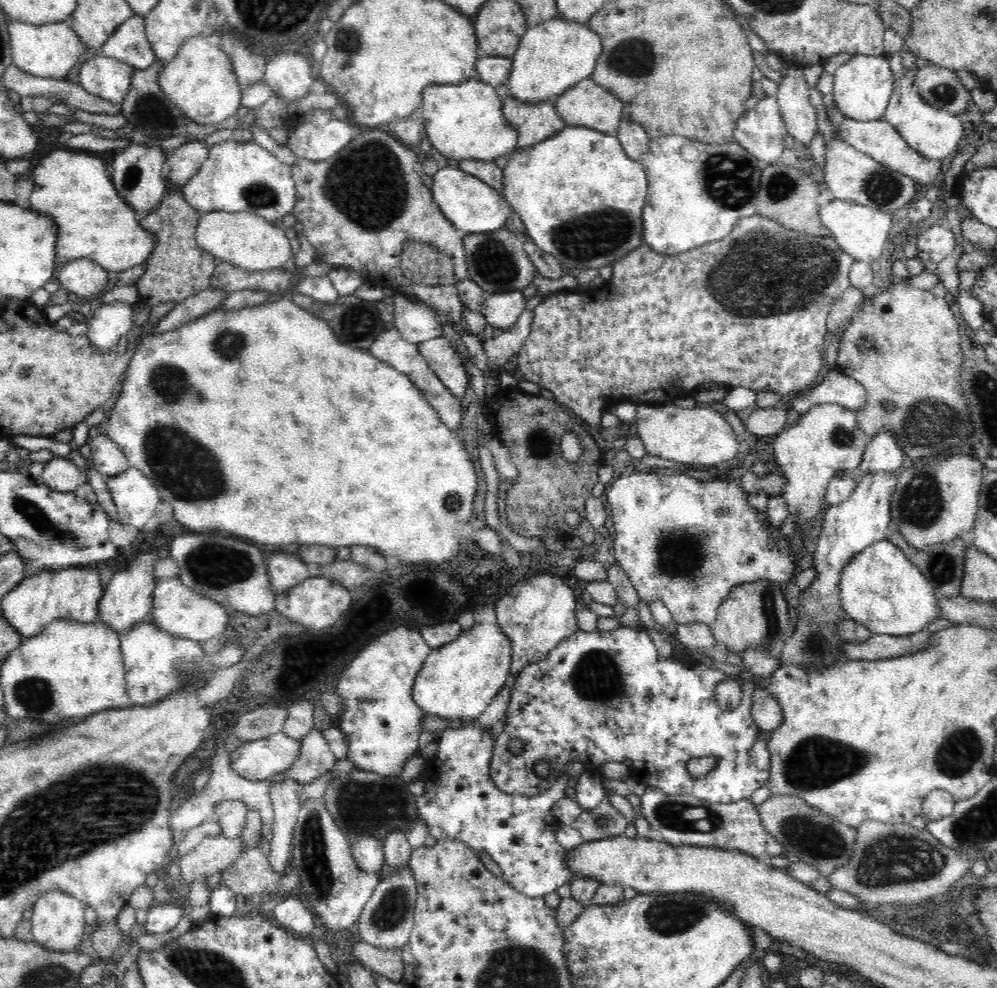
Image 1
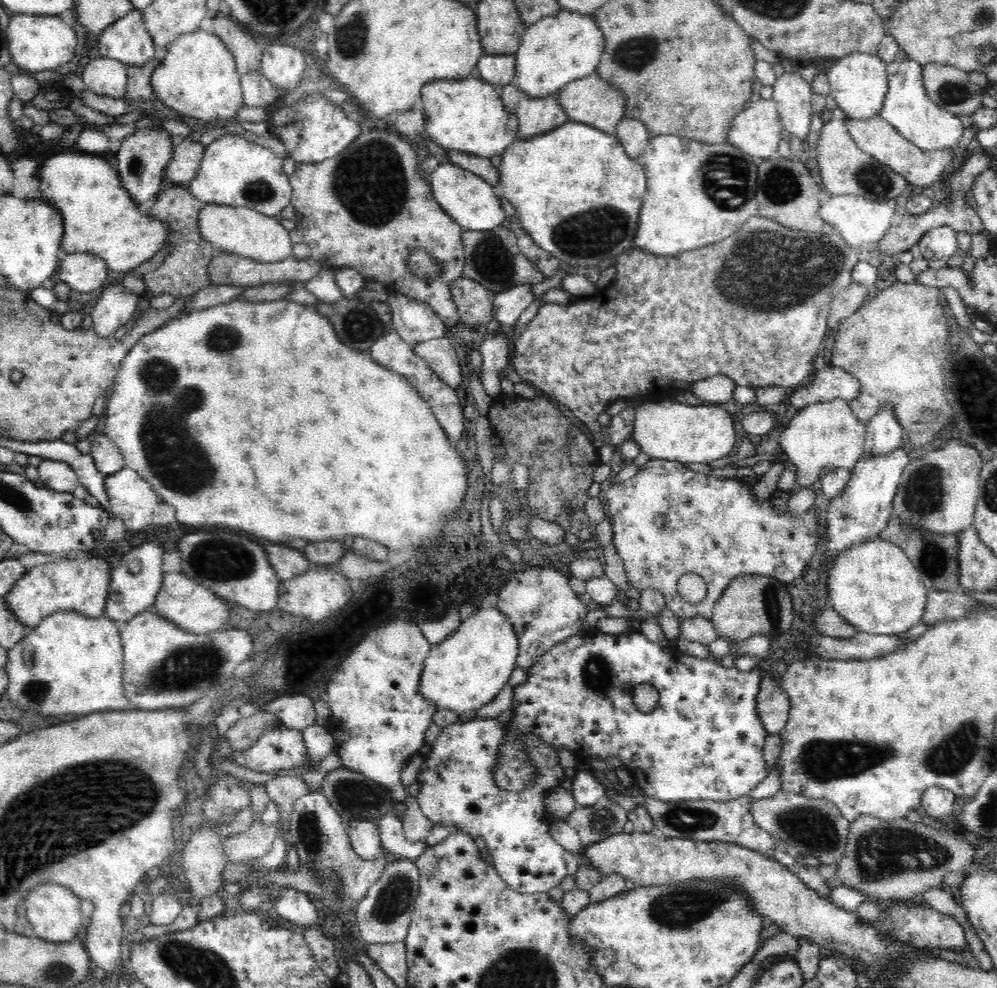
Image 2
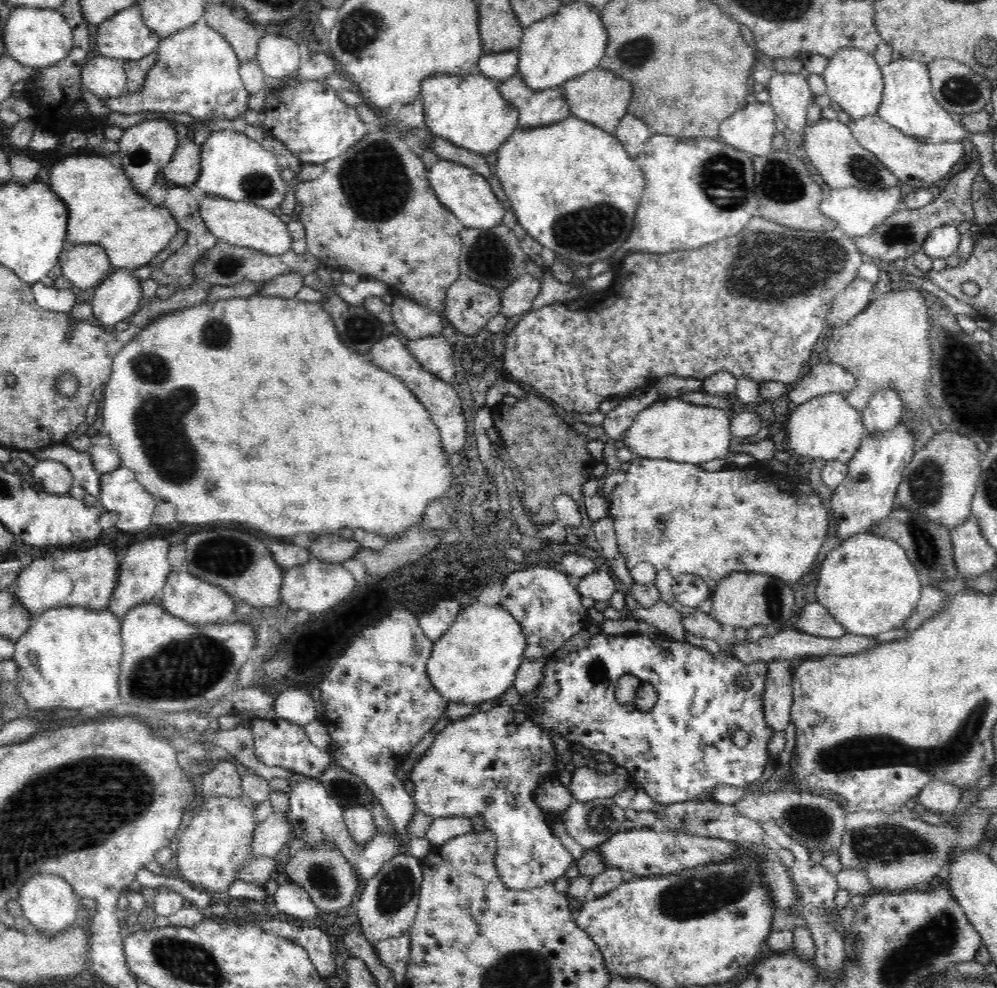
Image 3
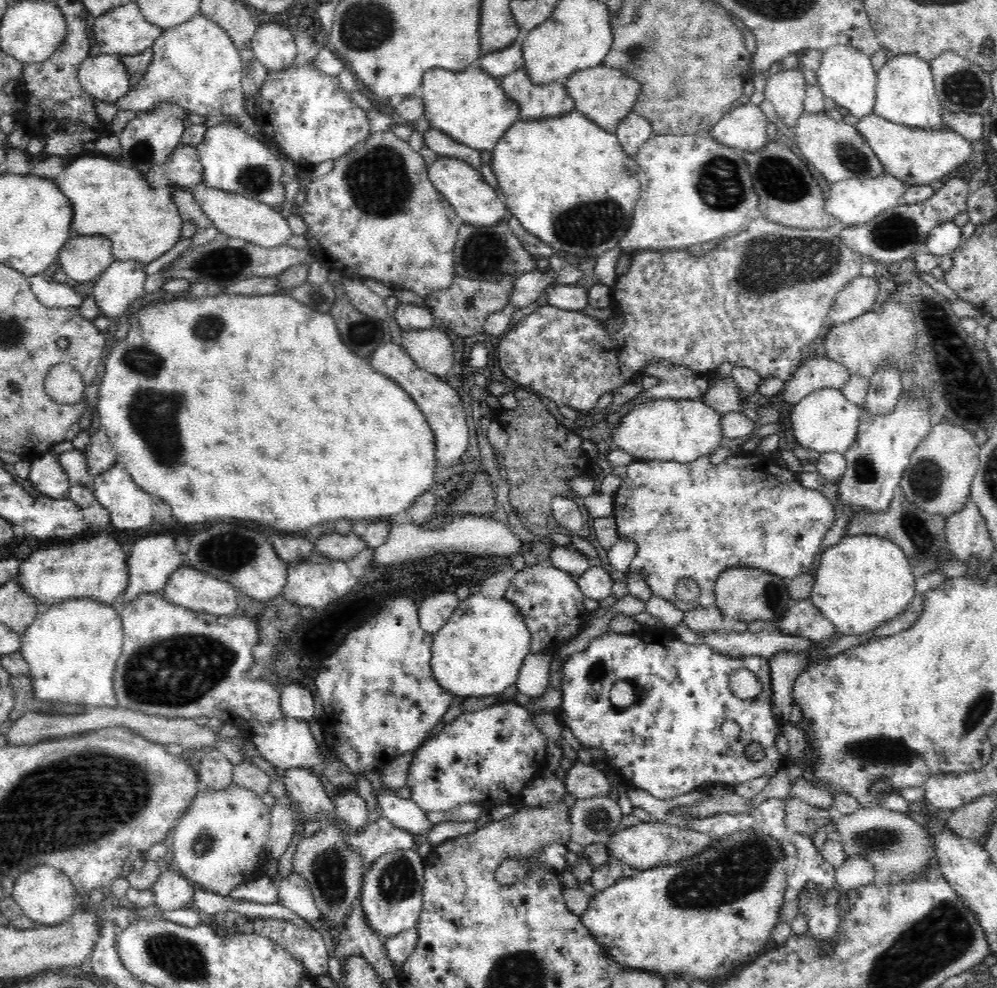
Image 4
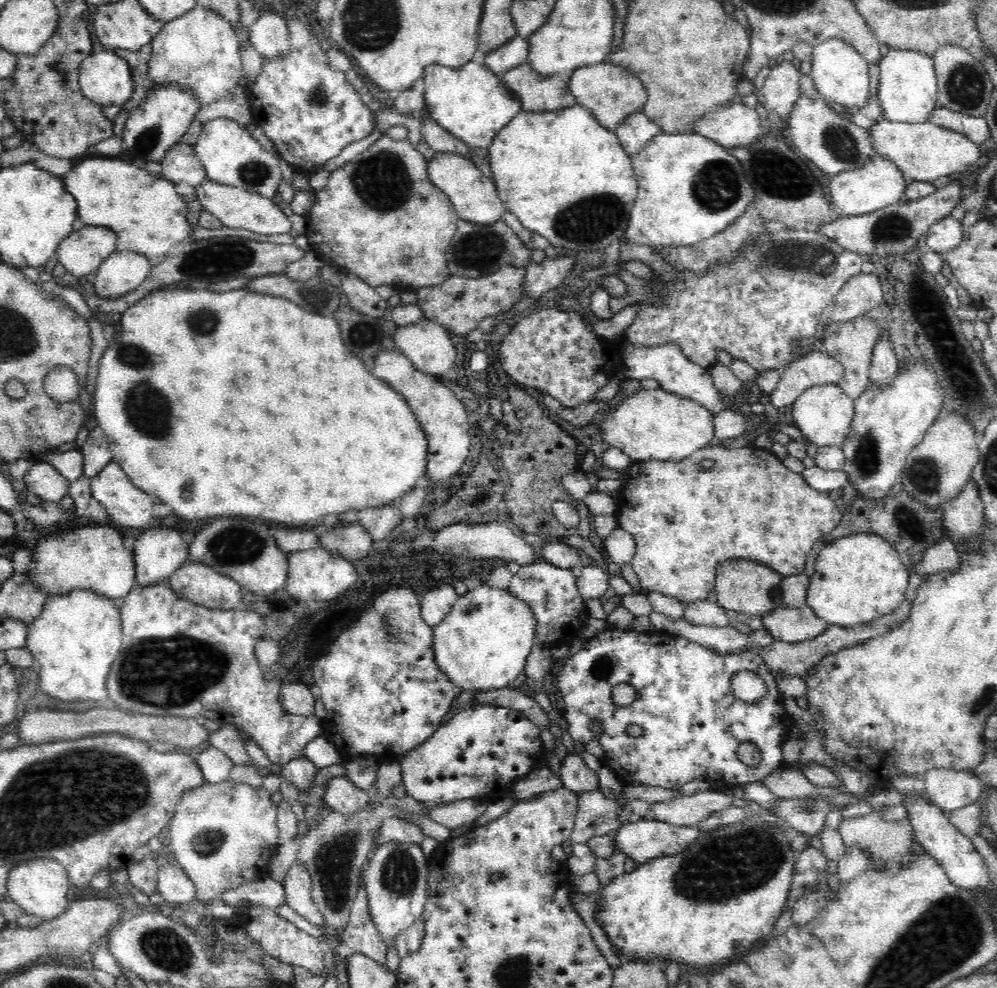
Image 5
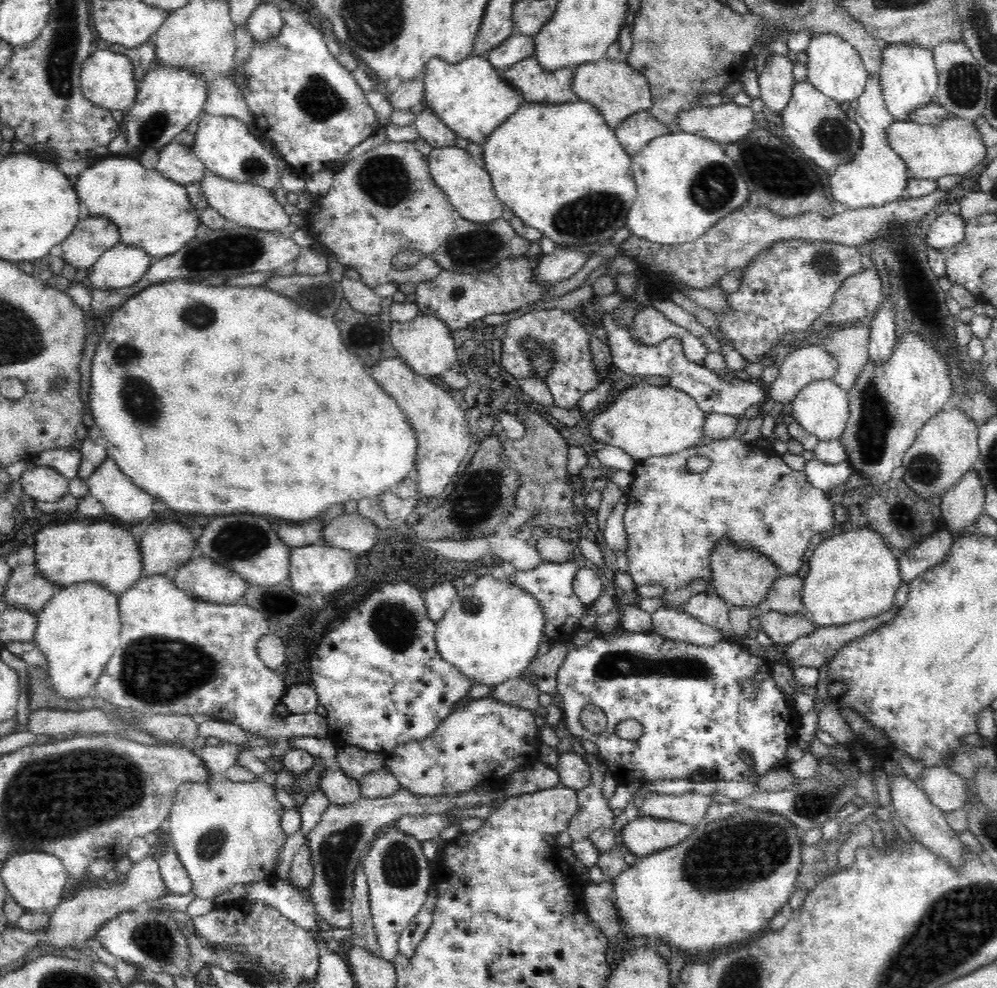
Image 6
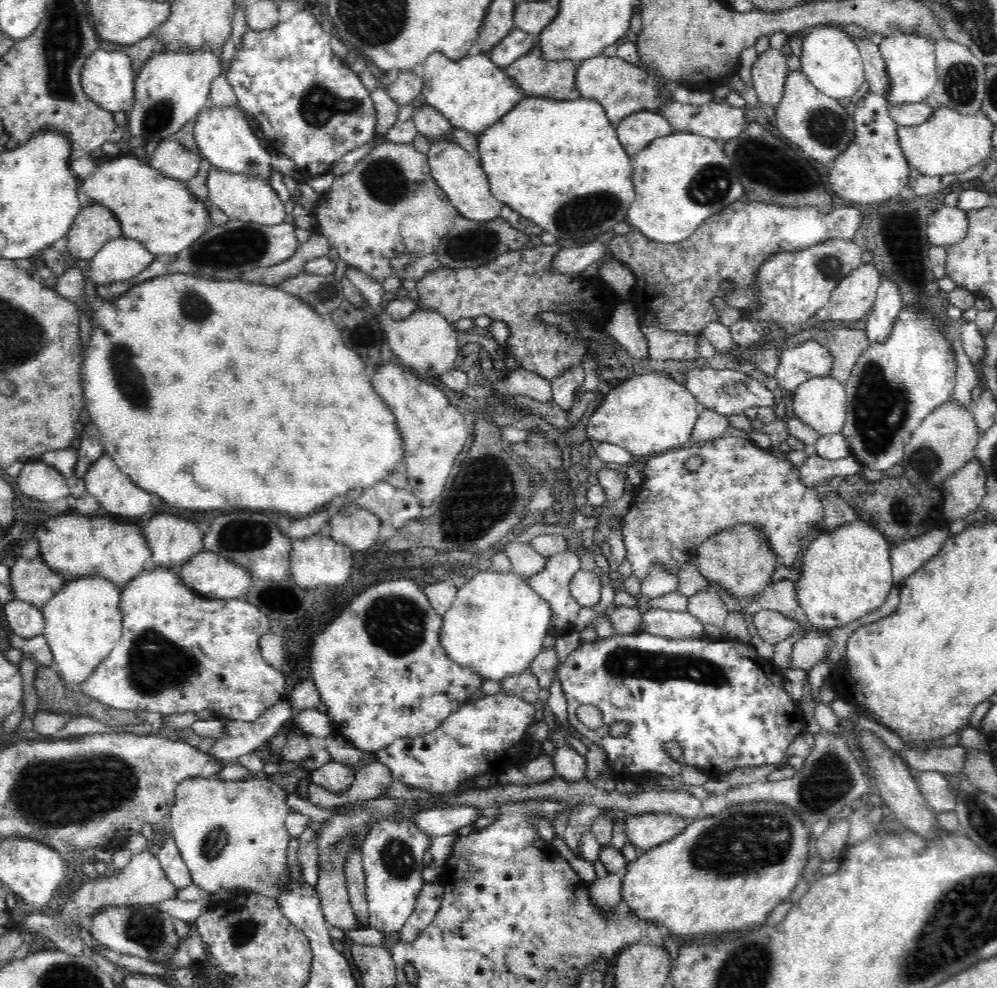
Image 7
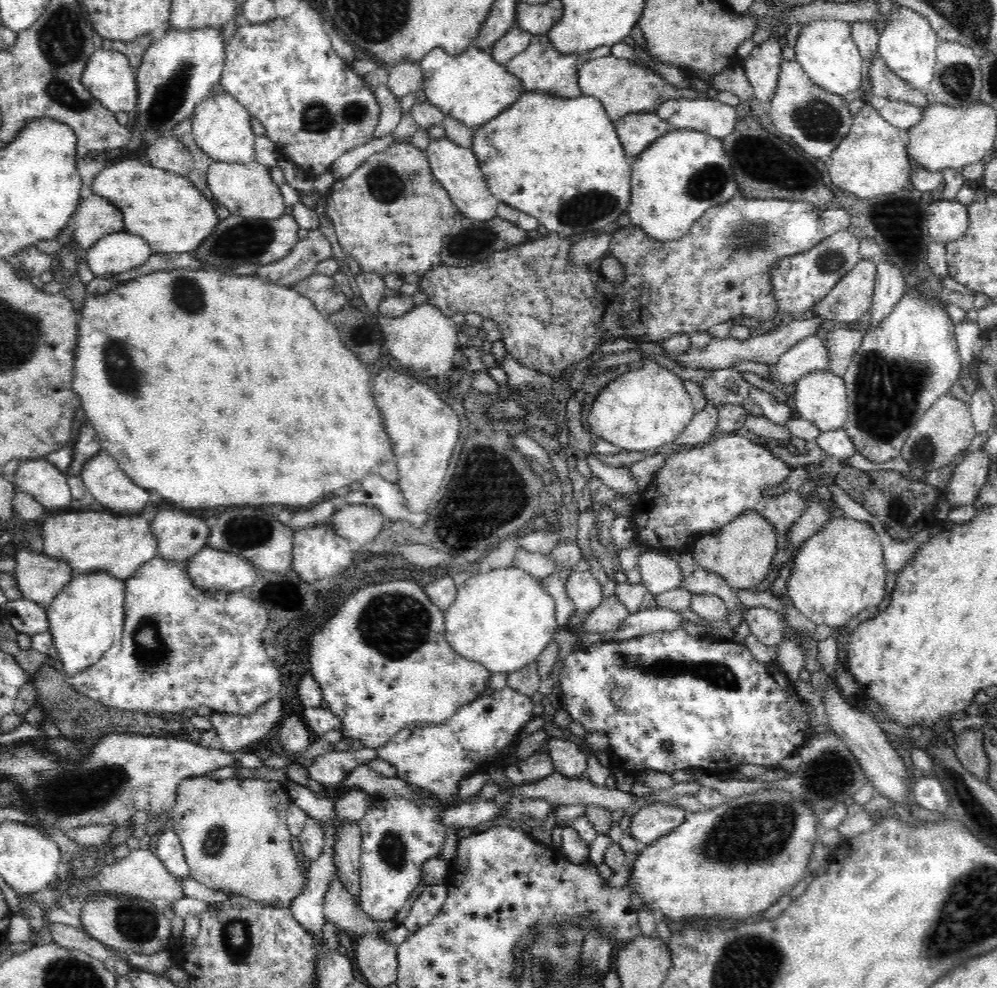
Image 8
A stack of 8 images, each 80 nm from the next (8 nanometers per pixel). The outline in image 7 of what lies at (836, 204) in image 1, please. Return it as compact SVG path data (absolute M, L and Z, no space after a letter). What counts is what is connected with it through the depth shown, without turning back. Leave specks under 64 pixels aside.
M870 90L864 98L859 100L853 120L855 121L855 138L848 149L834 160L834 166L830 170L832 190L836 192L836 196L840 196L848 202L856 202L856 204L878 204L878 202L884 202L884 200L890 200L890 198L898 196L900 188L909 185L912 169L906 157L904 157L902 149L900 149L898 125L890 117L886 97Z

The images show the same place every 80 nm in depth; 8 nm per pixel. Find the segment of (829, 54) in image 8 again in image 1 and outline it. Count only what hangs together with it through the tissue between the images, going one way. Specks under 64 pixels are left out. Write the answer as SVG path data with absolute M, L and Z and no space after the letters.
M853 55L849 61L840 65L833 74L833 100L835 101L833 112L841 114L844 118L861 122L881 120L888 109L892 92L894 92L894 79L892 79L892 69L886 56Z

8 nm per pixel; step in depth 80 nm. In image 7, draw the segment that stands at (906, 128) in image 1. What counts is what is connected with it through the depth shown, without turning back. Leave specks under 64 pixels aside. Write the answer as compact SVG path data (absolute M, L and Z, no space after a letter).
M898 32L896 36L888 36L878 45L880 54L883 56L887 73L889 76L890 86L887 92L886 100L889 104L908 104L908 102L931 101L930 95L937 82L937 66L939 60L935 55L935 42L919 34L908 34L907 32Z

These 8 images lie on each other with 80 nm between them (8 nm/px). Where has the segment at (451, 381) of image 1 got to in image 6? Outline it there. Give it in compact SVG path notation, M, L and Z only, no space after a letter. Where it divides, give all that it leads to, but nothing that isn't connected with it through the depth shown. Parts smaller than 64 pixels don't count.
M419 314L408 322L392 321L389 336L391 345L417 375L429 378L439 376L442 372L452 369L456 362L458 352L452 330L434 314Z

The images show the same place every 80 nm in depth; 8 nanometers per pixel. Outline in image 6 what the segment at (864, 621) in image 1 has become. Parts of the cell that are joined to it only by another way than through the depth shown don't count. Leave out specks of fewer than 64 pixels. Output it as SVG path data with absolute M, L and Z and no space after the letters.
M858 528L831 536L814 549L801 596L806 615L817 627L840 626L890 611L901 583L898 557L883 536Z

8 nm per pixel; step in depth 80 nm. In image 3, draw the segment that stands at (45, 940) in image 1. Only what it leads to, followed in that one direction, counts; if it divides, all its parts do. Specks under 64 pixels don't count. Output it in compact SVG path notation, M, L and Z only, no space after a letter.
M36 874L22 886L18 902L22 915L40 932L56 936L74 926L76 918L82 913L78 896L67 880L56 874Z

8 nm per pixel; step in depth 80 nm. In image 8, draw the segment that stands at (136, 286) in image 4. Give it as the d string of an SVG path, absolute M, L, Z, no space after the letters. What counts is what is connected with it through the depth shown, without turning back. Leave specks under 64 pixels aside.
M126 231L102 236L88 252L86 262L96 278L110 278L130 272L148 262L153 255L141 236Z

